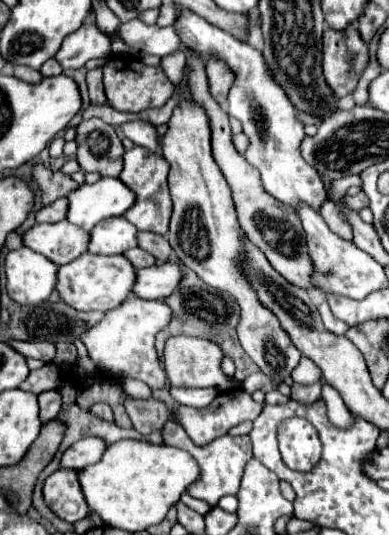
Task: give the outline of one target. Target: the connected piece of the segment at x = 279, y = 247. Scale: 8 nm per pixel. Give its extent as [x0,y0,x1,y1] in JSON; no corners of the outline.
[185,51,315,289]

